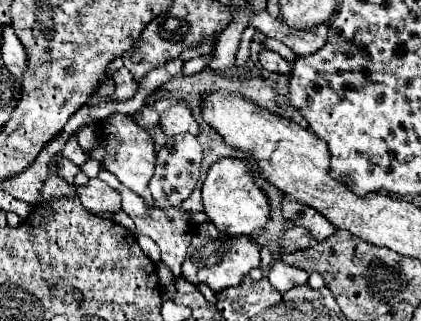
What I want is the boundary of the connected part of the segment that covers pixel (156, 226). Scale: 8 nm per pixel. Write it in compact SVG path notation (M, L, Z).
M118 187L120 195L122 195L122 211L136 223L136 233L148 235L162 251L162 261L168 263L168 267L172 269L174 275L180 275L180 267L182 267L182 259L186 257L186 249L194 237L194 225L190 225L184 217L184 211L176 209L176 207L168 207L168 209L156 209L156 207L146 207L146 201L140 195L134 195L134 191L130 191L128 187Z

